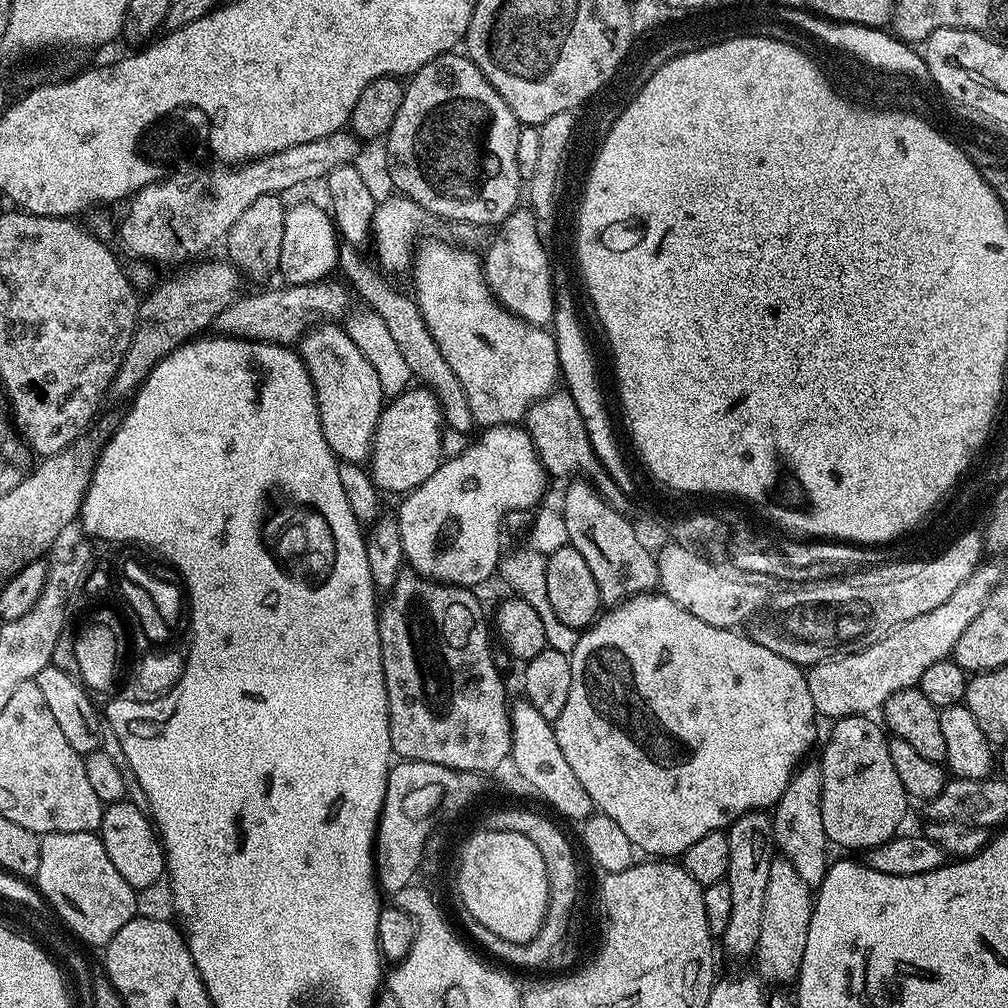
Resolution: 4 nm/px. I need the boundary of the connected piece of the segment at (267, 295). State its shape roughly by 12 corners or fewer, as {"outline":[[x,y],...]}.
{"outline":[[336,278],[241,294],[211,327],[295,345],[349,311]]}

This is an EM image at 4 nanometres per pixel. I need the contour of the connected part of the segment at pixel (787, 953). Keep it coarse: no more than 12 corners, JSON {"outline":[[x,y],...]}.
{"outline":[[773,859],[754,961],[791,985],[810,934],[813,889]]}

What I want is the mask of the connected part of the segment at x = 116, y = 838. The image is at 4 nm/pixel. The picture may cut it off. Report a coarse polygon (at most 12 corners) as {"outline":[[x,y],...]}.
{"outline":[[107,805],[98,835],[118,874],[143,890],[166,872],[145,809]]}

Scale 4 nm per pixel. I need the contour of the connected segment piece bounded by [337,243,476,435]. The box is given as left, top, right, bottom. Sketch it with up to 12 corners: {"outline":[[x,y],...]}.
{"outline":[[359,247],[337,269],[389,327],[413,377],[439,400],[445,425],[475,427],[465,391],[415,299],[392,288]]}

